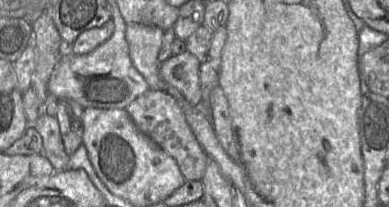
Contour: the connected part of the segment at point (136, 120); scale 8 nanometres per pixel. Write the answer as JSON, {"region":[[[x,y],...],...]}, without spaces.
{"region":[[[149,89],[133,100],[125,111],[140,132],[176,160],[186,181],[202,180],[210,157],[197,141],[181,107],[173,96],[163,90]]]}

